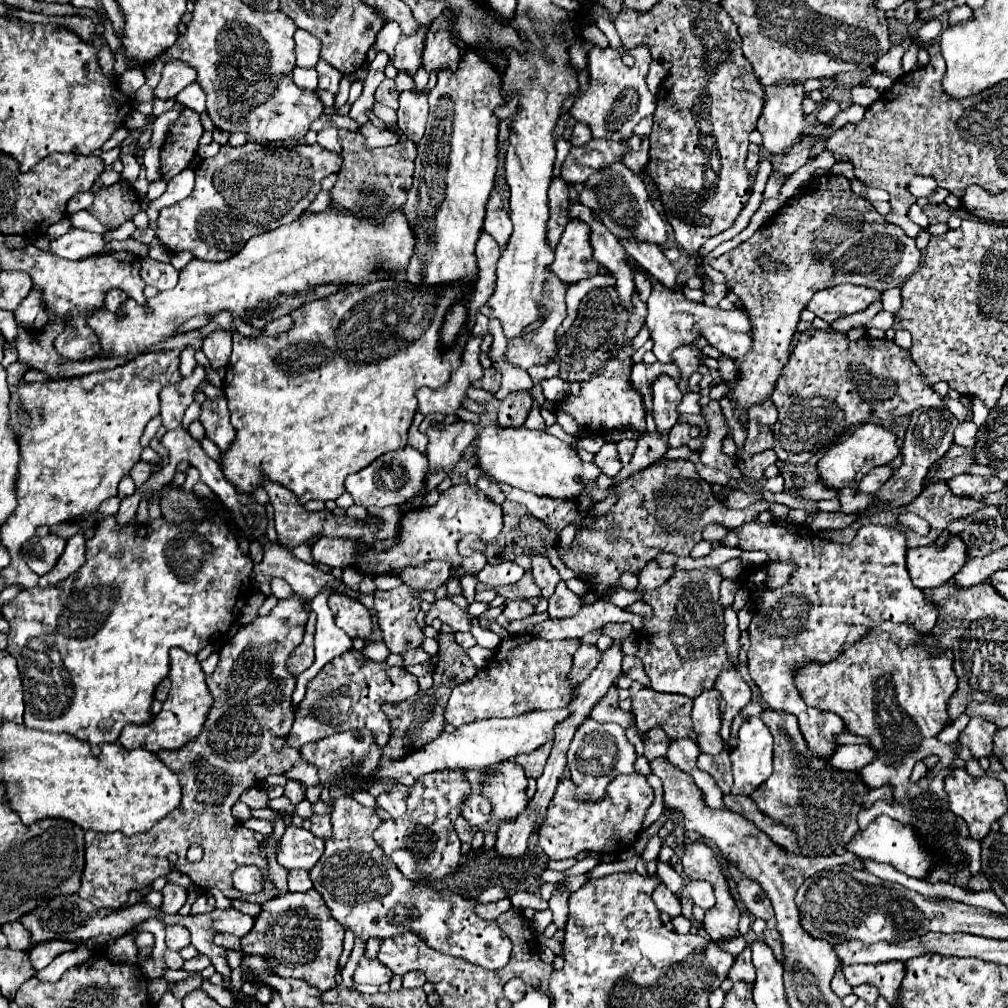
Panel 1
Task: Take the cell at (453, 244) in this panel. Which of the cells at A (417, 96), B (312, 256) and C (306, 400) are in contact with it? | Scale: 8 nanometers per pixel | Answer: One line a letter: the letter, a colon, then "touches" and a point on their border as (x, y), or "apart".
A: touches (427, 117)
B: touches (414, 236)
C: touches (457, 280)

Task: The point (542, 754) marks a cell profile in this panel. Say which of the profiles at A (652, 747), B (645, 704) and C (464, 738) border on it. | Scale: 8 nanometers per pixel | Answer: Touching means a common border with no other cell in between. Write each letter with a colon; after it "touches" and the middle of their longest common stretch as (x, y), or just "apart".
A: apart
B: apart
C: touches (533, 749)

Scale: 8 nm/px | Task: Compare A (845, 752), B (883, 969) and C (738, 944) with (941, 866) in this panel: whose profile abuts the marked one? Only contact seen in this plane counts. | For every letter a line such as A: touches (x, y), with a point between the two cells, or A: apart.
A: touches (873, 758)
B: apart
C: apart

